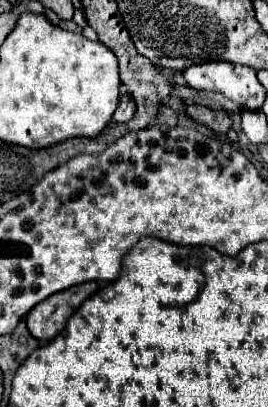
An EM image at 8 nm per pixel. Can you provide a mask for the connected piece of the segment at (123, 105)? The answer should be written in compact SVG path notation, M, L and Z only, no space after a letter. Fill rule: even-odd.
M123 95L123 97L119 99L119 107L117 107L113 119L115 119L117 123L127 123L127 121L135 115L135 109L137 109L137 107L135 107L133 97L131 97L131 95Z

